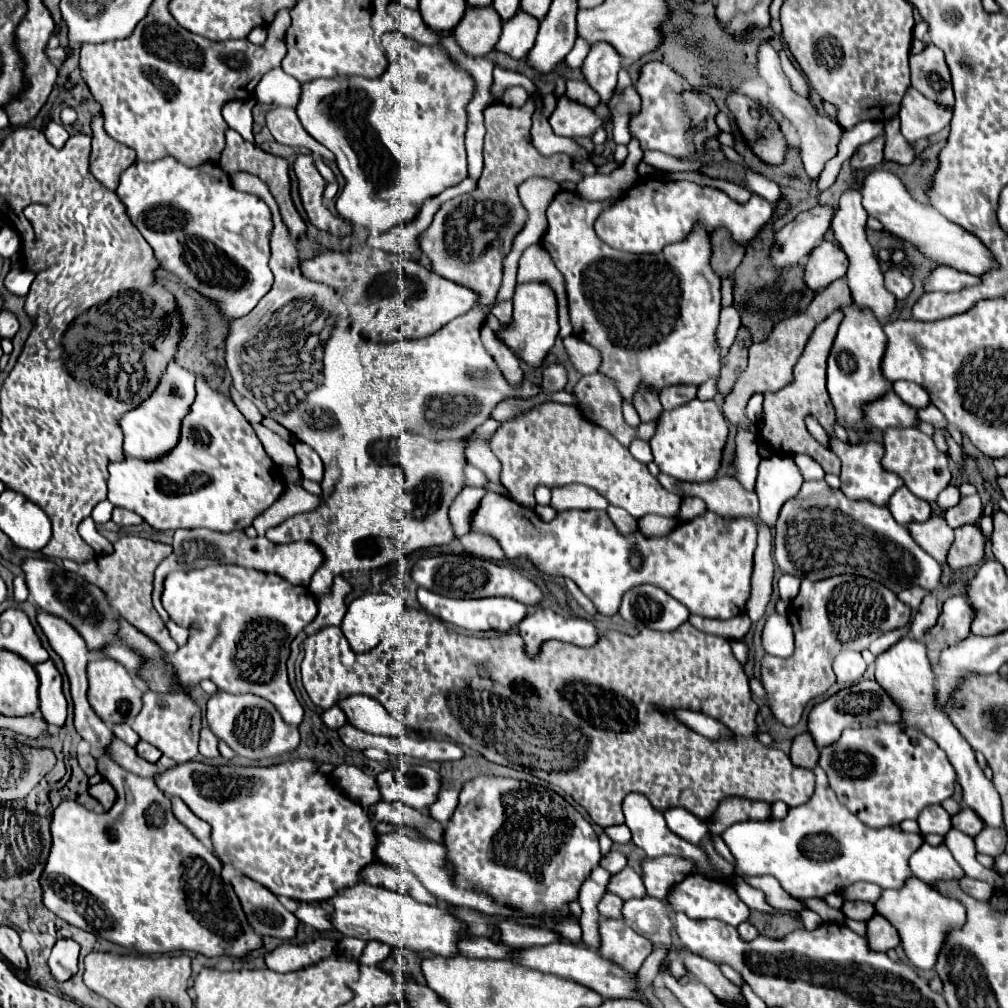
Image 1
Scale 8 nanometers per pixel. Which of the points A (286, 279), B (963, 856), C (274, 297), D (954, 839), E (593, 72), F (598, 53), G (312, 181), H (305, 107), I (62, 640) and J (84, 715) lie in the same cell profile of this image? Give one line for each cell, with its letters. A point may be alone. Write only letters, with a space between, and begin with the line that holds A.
A C
B D
E F
G
H
I J

